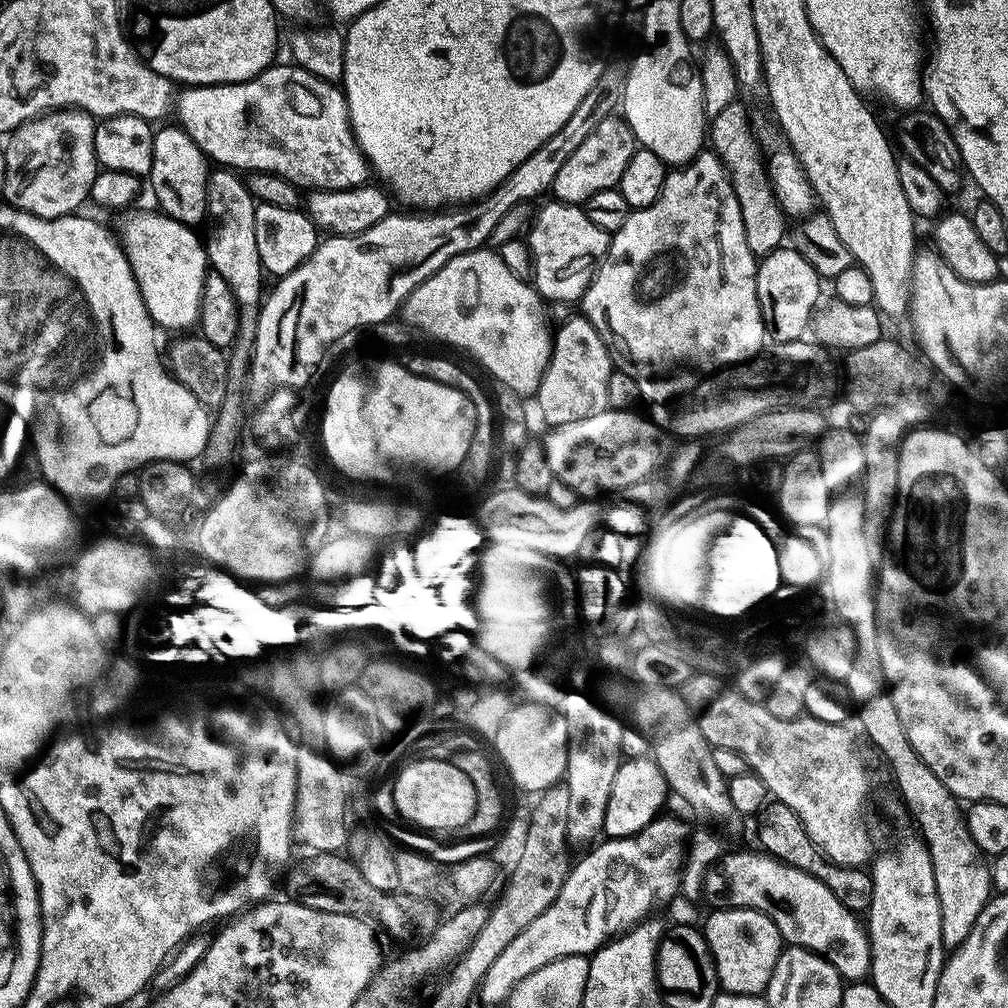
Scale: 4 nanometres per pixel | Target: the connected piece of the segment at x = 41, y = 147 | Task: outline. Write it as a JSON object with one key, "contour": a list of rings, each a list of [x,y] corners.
{"contour":[[[75,107],[45,112],[18,125],[2,148],[6,154],[3,199],[13,208],[47,220],[79,213],[84,200],[86,204],[92,195],[98,171],[94,154],[96,125],[90,113]]]}

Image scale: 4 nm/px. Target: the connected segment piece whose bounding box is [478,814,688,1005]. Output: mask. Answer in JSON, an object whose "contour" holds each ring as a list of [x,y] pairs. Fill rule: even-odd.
{"contour":[[[668,815],[657,816],[650,826],[633,836],[605,839],[605,844],[597,843],[593,852],[586,853],[577,864],[575,861],[568,869],[566,882],[562,882],[562,890],[558,890],[558,898],[554,898],[554,902],[546,906],[546,910],[538,914],[538,918],[534,918],[534,922],[530,922],[530,926],[526,926],[526,930],[522,930],[522,934],[518,934],[518,938],[514,938],[514,942],[502,950],[502,954],[498,954],[498,958],[494,958],[490,970],[486,970],[480,982],[478,1000],[484,1004],[501,1005],[516,984],[527,975],[555,959],[570,955],[591,957],[608,941],[615,940],[641,921],[647,921],[653,915],[652,908],[666,903],[675,892],[679,893],[682,888],[682,869],[686,864],[684,851],[688,848],[688,828],[678,817]]]}

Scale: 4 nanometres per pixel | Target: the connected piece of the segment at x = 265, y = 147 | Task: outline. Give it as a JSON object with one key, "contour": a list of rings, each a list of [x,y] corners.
{"contour":[[[273,63],[272,67],[266,69],[265,72],[259,72],[254,78],[250,78],[241,84],[202,84],[199,86],[188,86],[183,89],[184,92],[175,97],[174,100],[174,116],[178,119],[179,127],[184,129],[186,134],[190,134],[190,138],[196,145],[201,148],[204,155],[209,161],[218,163],[220,166],[227,166],[232,170],[241,170],[245,173],[250,172],[274,172],[276,175],[286,178],[291,184],[296,185],[300,190],[346,190],[347,188],[356,188],[359,184],[365,183],[369,179],[370,169],[367,160],[360,153],[360,147],[356,144],[356,139],[352,133],[352,126],[348,123],[348,103],[344,101],[343,91],[335,83],[320,80],[314,74],[310,74],[304,68],[296,67],[295,63],[288,64]]]}

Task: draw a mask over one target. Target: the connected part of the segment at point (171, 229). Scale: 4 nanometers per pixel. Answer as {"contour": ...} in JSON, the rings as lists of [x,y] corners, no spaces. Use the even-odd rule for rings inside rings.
{"contour":[[[124,210],[119,213],[120,232],[118,239],[126,258],[130,262],[130,270],[134,274],[134,282],[138,282],[138,290],[142,294],[142,302],[146,302],[148,317],[157,329],[180,328],[176,330],[188,330],[197,323],[200,318],[200,299],[202,298],[202,286],[207,278],[210,265],[208,262],[208,249],[205,241],[195,236],[189,225],[178,222],[174,218],[165,216],[159,210],[153,212],[136,212],[137,210]]]}

